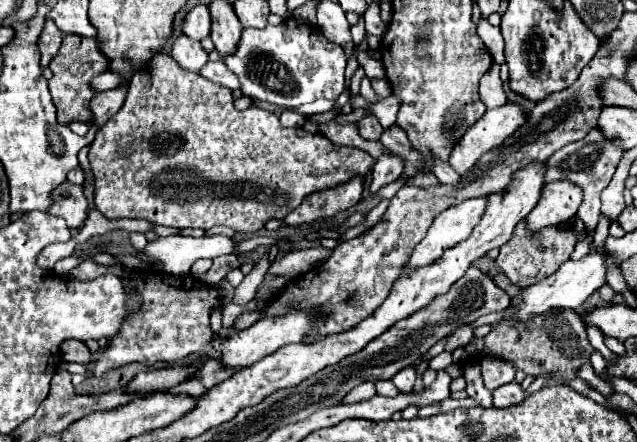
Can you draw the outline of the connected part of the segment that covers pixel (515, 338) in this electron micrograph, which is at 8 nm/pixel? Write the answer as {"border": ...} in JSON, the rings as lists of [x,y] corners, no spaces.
{"border":[[[548,309],[546,313],[530,317],[530,321],[506,319],[492,327],[492,331],[484,337],[484,351],[476,355],[468,355],[464,365],[482,361],[484,357],[496,357],[508,361],[514,369],[524,371],[532,377],[546,375],[548,379],[560,379],[568,383],[578,377],[578,369],[584,363],[590,363],[590,355],[594,347],[588,341],[584,321],[572,309]]]}

